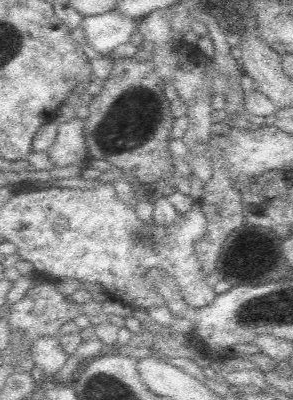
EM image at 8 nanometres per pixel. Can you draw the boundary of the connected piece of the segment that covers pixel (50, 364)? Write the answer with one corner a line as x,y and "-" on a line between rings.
48,335
35,340
30,358
34,367
41,369
49,380
65,365
69,355
63,350
58,335

